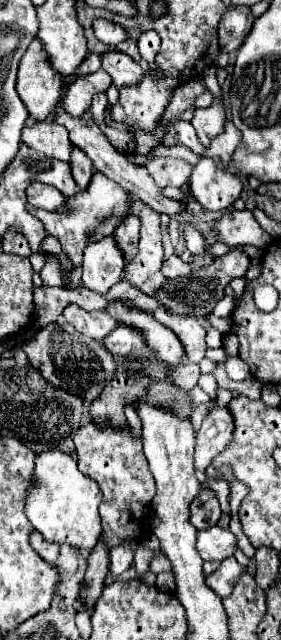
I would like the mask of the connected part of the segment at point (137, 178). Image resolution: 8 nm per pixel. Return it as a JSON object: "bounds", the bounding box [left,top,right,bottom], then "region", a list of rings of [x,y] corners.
{"bounds":[54,110,186,216],"region":[[[56,110],[56,112],[54,112],[54,122],[62,124],[62,126],[70,132],[72,144],[74,144],[76,148],[80,148],[80,150],[92,160],[92,164],[94,164],[96,170],[100,170],[102,174],[106,174],[110,180],[118,182],[118,184],[120,184],[124,190],[128,190],[132,196],[138,196],[144,204],[152,206],[152,208],[154,208],[156,212],[160,212],[160,214],[178,216],[178,214],[184,214],[184,212],[186,212],[186,206],[184,206],[184,204],[180,204],[178,200],[166,198],[166,196],[162,194],[162,190],[156,186],[156,182],[152,182],[152,176],[148,174],[148,170],[146,170],[144,166],[136,166],[136,164],[128,162],[128,158],[122,156],[122,154],[110,144],[110,140],[106,138],[106,134],[104,134],[104,132],[96,126],[96,122],[92,120],[90,112],[86,112],[86,114],[80,116],[80,118],[72,118],[70,114],[64,114],[62,110]]]}

